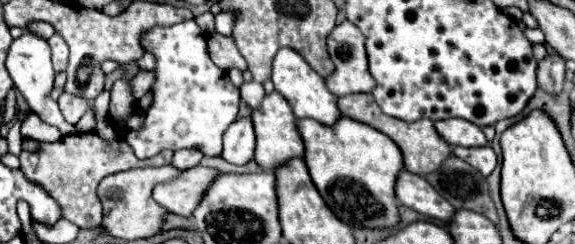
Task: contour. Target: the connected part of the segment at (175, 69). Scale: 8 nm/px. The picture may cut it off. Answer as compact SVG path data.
M183 20L167 28L149 30L143 48L157 58L157 80L153 84L155 100L145 112L145 124L137 132L127 132L125 142L137 158L151 158L161 150L199 148L207 156L221 154L221 136L239 112L239 88L231 84L221 68L217 68L207 52L207 38L195 20Z

